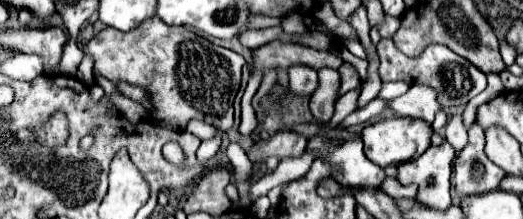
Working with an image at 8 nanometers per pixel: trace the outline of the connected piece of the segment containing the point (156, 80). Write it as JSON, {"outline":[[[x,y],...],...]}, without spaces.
{"outline":[[[158,16],[130,32],[108,26],[84,46],[84,52],[94,56],[96,74],[110,82],[124,80],[146,88],[154,104],[154,120],[160,126],[184,130],[192,118],[210,122],[216,128],[230,128],[234,122],[232,104],[246,60],[238,52],[216,46],[186,26],[170,26]]]}

